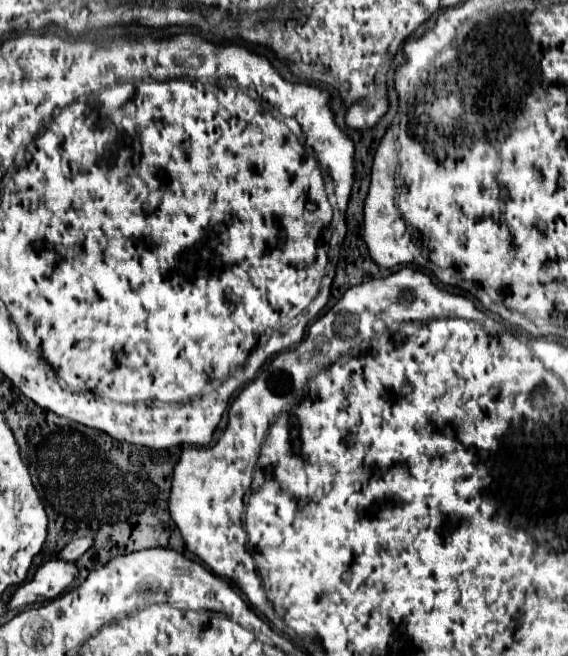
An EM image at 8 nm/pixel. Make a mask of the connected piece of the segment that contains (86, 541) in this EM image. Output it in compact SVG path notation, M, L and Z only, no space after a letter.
M86 536L86 538L74 538L64 550L60 550L58 554L56 554L56 558L62 558L62 560L78 560L86 550L90 550L92 548L92 544L94 544L94 540L90 538L90 536Z

